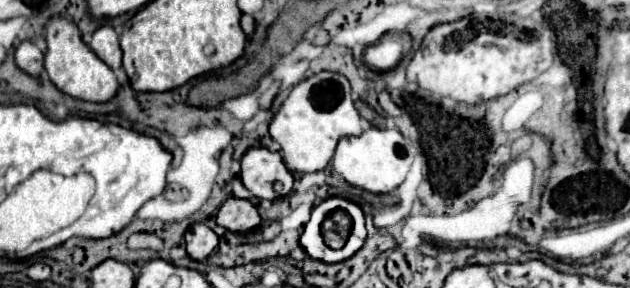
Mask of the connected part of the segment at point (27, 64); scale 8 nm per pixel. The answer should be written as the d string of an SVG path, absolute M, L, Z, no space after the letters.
M22 41L16 47L16 63L22 71L26 71L28 75L38 77L44 71L44 53L32 43L32 41Z

